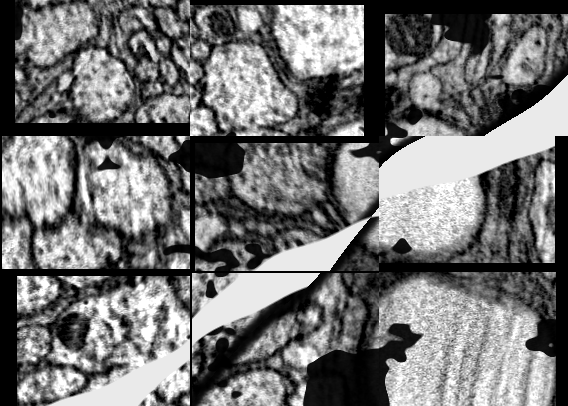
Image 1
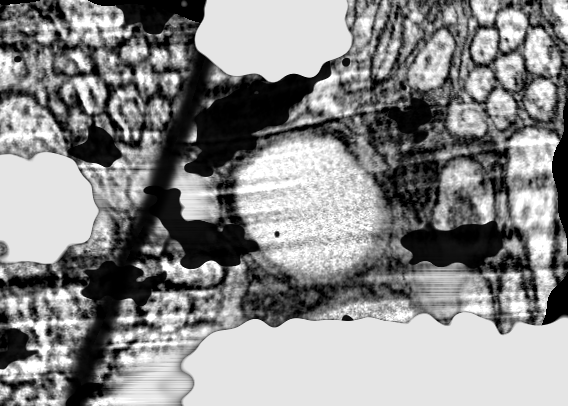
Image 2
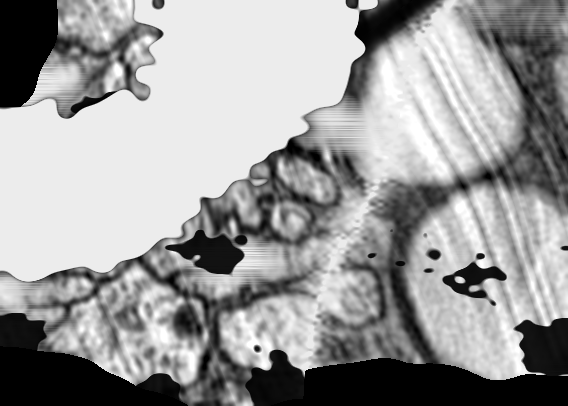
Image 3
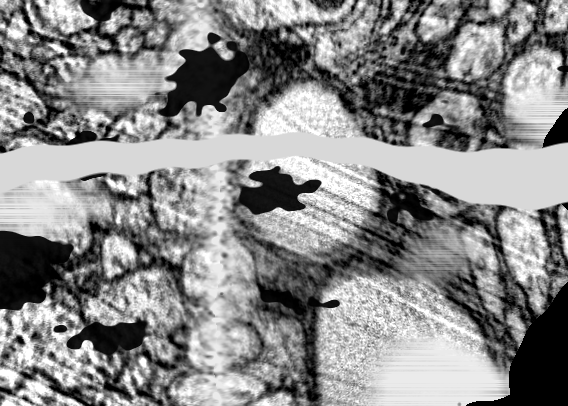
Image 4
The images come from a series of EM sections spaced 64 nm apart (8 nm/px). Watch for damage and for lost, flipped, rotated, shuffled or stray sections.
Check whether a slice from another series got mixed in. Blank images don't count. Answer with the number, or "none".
none

